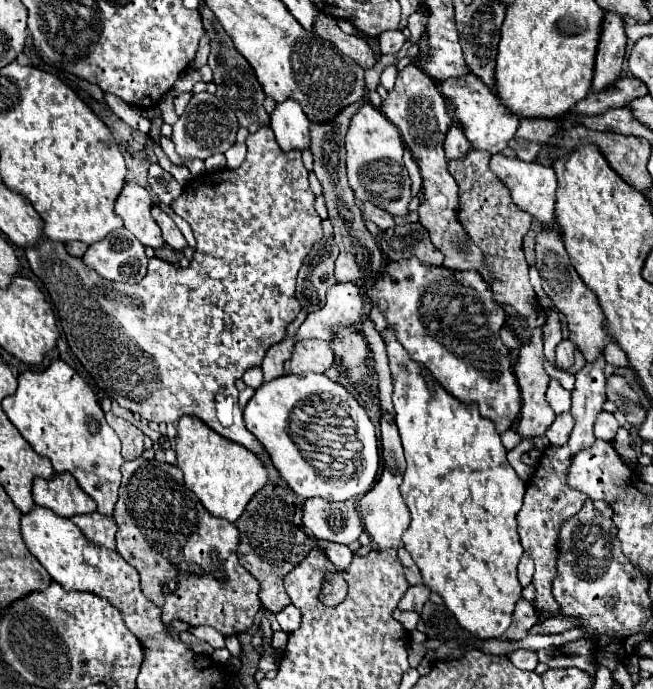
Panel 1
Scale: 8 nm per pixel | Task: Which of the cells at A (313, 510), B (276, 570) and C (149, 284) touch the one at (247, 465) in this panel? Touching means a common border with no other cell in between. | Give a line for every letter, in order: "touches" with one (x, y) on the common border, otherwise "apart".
A: apart
B: touches (248, 502)
C: touches (220, 434)

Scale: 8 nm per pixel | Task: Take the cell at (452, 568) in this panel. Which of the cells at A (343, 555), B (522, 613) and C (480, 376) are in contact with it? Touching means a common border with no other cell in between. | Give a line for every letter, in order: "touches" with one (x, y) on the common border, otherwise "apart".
A: apart
B: touches (511, 616)
C: touches (440, 383)

